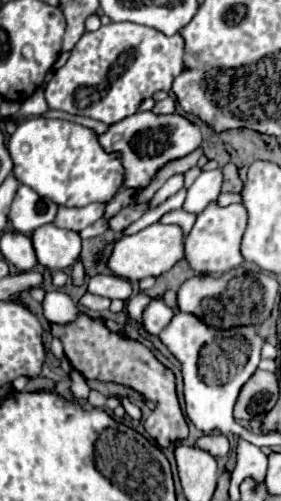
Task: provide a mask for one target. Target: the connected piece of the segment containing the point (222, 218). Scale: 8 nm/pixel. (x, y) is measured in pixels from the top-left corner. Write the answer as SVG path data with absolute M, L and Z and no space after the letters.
M212 202L204 212L198 214L194 228L186 236L186 260L190 262L190 268L200 274L210 272L228 272L244 262L240 254L240 240L246 228L246 208L242 204L230 204L226 208L216 206Z

